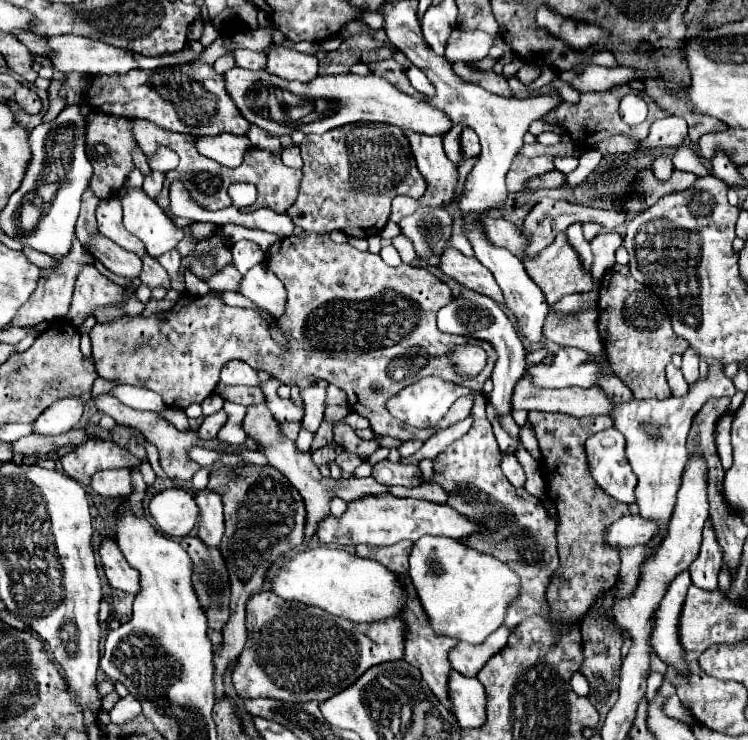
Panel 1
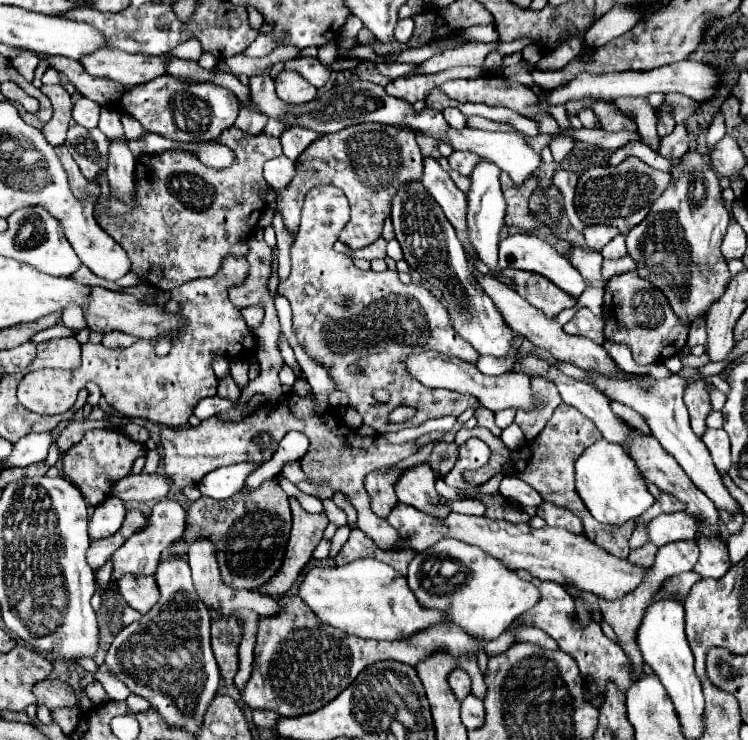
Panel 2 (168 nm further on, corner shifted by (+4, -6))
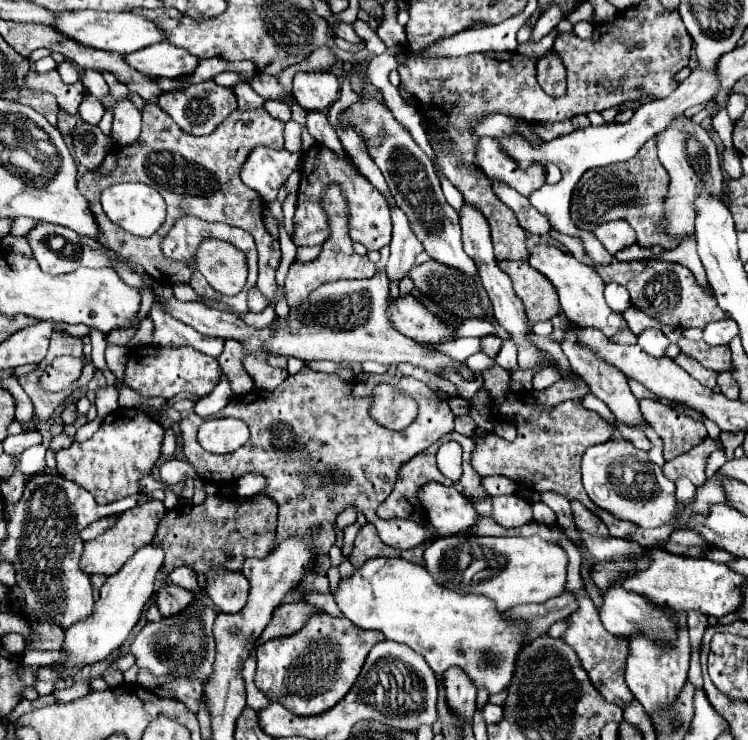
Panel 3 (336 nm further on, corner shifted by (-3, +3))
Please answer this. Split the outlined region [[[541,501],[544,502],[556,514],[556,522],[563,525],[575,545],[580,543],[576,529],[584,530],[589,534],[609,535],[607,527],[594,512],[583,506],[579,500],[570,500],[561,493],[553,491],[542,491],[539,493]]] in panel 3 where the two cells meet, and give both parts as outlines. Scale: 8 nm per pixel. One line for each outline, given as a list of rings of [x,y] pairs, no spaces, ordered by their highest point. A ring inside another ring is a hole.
[[[542,491],[539,493],[541,501],[544,502],[556,514],[556,522],[563,525],[567,532],[570,533],[570,538],[574,541],[575,545],[580,543],[579,535],[576,534],[576,526],[572,515],[570,501],[561,493],[553,491]]]
[[[570,500],[570,506],[576,529],[584,530],[589,534],[609,535],[607,527],[594,512],[583,506],[579,500]]]

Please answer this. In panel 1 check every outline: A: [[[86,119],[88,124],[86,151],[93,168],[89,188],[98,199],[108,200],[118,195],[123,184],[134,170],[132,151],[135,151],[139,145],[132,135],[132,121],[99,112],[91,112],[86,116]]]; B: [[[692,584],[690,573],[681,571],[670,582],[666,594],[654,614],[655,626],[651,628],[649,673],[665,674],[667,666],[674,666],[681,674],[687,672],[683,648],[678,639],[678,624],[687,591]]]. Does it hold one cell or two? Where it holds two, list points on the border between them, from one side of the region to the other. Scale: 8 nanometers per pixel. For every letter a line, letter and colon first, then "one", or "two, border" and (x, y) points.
A: one
B: two, border (650, 644), (652, 649), (667, 665)

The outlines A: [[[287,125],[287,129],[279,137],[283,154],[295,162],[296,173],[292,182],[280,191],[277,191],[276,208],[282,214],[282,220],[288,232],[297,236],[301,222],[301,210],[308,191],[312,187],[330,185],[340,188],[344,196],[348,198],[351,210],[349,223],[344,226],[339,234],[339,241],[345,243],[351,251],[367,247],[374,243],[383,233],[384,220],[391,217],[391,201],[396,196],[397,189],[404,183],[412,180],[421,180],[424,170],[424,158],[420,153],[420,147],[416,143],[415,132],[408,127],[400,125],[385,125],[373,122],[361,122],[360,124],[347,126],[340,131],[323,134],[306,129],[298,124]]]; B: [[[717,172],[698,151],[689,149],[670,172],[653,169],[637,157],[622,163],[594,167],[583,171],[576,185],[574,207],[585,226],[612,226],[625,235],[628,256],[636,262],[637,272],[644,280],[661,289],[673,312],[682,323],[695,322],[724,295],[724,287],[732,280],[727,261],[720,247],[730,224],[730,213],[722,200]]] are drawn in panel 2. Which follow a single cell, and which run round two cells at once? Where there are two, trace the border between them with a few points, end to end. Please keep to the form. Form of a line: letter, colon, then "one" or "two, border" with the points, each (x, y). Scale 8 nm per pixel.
A: two, border (323, 135), (316, 138), (295, 161)
B: two, border (669, 172), (670, 177), (663, 192), (650, 205), (647, 215), (626, 236)

